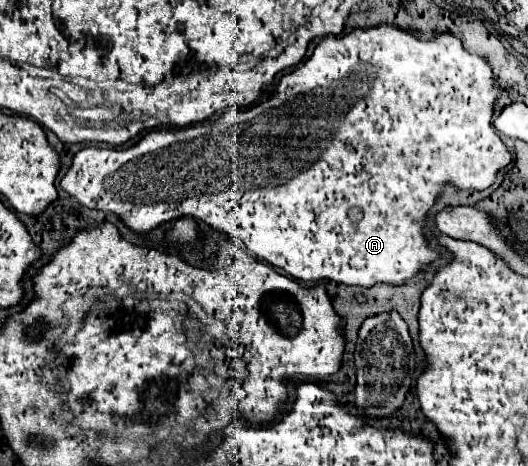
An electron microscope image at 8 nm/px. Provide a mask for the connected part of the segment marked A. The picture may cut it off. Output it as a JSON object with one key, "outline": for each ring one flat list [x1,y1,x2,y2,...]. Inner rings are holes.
{"outline":[[396,25,356,29,348,35,329,35,316,45,313,55,308,60,281,78,275,92,278,103,270,109,257,109,257,105,246,111,230,109,214,121,206,121,186,129,150,131,138,143,122,149,84,147,78,153,74,153,72,163,60,181,60,187,72,197,76,197,84,207,116,213,124,221,124,225,128,225,136,233,148,233,158,223,188,215,194,217,196,221,208,223,212,229,224,231,230,239,242,241,248,247,248,251,254,253,258,259,284,269,290,277,298,281,330,279,346,285,372,287,376,283,400,283,400,281,404,283,414,273,418,273,424,263,430,263,438,257,434,251,428,249,422,237,424,235,422,227,424,227,424,217,430,211,436,197,442,193,444,183,452,183,458,189,480,191,490,187,496,179,496,173,512,161,510,151,506,149,496,129,492,127,492,107,494,101,498,99,498,89,492,77,492,69,486,59,468,53,462,47,460,39,456,39,454,35,438,35,430,41,418,41,412,33,406,33],[354,207,362,211,360,221,352,221,348,215,348,211]]}

